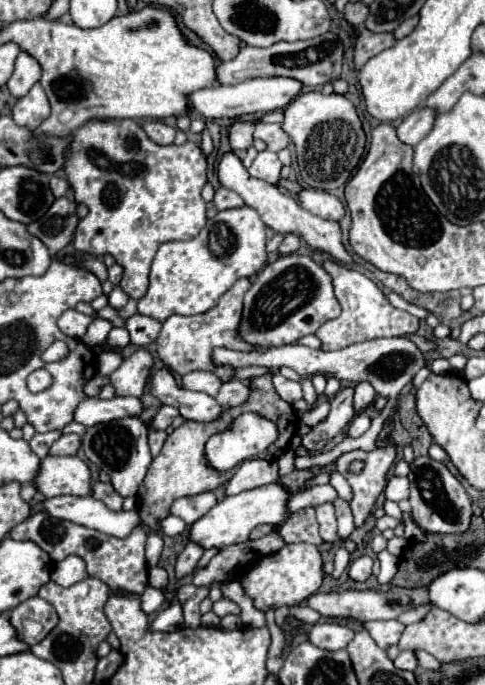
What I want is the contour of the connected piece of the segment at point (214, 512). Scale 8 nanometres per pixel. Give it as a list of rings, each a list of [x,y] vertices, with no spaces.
[[[273,482],[267,486],[259,486],[253,490],[245,490],[237,496],[227,496],[225,500],[217,502],[203,518],[199,518],[191,526],[191,540],[201,544],[203,548],[225,548],[231,544],[241,544],[249,540],[249,534],[253,528],[261,524],[283,524],[287,518],[287,500],[291,498],[291,492],[281,484]]]

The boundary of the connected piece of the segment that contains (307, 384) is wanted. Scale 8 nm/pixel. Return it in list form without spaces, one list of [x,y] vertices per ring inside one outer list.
[[[303,378],[301,386],[303,386],[303,400],[307,402],[309,408],[313,408],[313,406],[317,404],[319,396],[317,396],[317,392],[315,392],[315,388],[313,388],[313,384],[311,384],[311,380],[309,380],[309,378]]]

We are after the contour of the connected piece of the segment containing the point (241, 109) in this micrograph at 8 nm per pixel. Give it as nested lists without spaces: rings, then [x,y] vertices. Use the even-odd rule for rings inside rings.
[[[255,78],[249,82],[241,82],[237,86],[219,86],[197,90],[189,96],[189,104],[193,112],[203,114],[203,118],[227,118],[233,120],[245,114],[267,114],[277,108],[285,108],[293,98],[301,92],[301,82],[293,82],[293,78]]]

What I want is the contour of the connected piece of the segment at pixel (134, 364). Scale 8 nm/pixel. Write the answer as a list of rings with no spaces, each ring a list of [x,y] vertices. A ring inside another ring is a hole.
[[[135,350],[123,364],[109,376],[111,384],[117,390],[117,396],[141,396],[145,384],[151,376],[153,356],[149,350]]]

